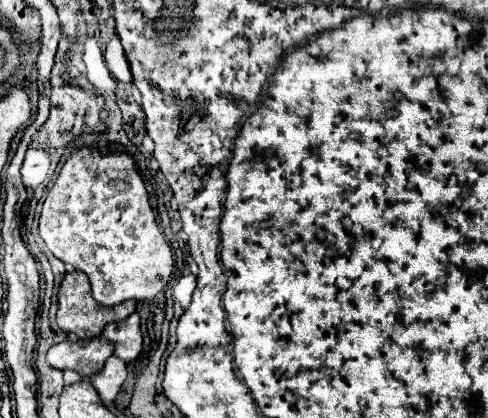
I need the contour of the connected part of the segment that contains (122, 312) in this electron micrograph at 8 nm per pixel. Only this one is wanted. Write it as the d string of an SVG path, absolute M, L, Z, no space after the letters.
M73 271L73 273L65 275L65 279L61 281L61 287L59 287L57 323L65 333L75 333L79 339L91 339L91 337L99 337L107 323L127 319L127 315L131 315L135 311L135 307L137 307L137 303L131 299L127 303L119 303L115 307L103 307L103 305L95 303L87 275L83 275L83 271Z

